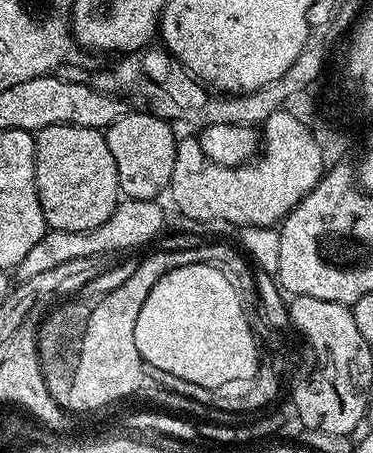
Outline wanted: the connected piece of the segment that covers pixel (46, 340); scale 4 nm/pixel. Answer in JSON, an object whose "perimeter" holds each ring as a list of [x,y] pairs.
{"perimeter":[[[126,256],[118,261],[122,260],[123,262],[118,262],[107,270],[105,267],[95,274],[83,285],[86,287],[79,292],[78,298],[70,298],[67,302],[60,303],[55,310],[47,312],[43,322],[37,323],[38,359],[44,384],[48,384],[48,392],[52,392],[52,400],[56,400],[59,406],[66,402],[66,394],[70,394],[70,378],[74,378],[74,362],[78,362],[78,338],[82,338],[82,326],[86,326],[86,314],[90,314],[90,302],[94,302],[98,294],[107,294],[112,292],[112,288],[120,288],[120,284],[124,284],[124,280],[132,276],[136,265],[135,259]]]}

